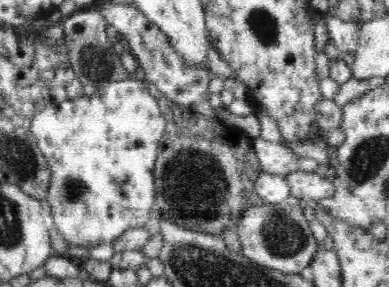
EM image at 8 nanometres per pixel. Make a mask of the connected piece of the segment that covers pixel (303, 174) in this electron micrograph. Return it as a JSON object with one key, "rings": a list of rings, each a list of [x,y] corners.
{"rings":[[[295,171],[285,175],[291,190],[290,195],[296,197],[304,204],[309,200],[319,200],[324,197],[332,197],[335,186],[333,182],[325,177],[319,176],[317,172]]]}

